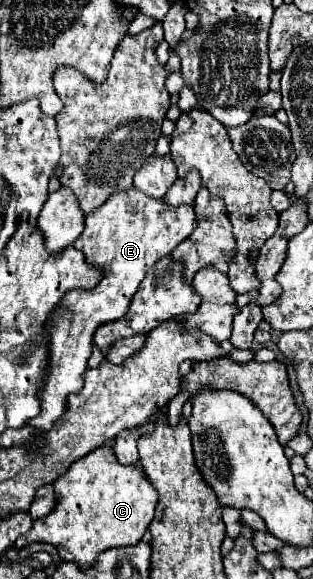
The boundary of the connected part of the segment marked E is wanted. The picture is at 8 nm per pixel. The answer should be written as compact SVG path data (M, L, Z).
M135 187L113 193L101 207L95 207L85 215L85 231L79 235L73 247L85 253L89 265L105 269L105 277L93 289L69 291L47 323L51 369L39 395L41 413L29 421L31 427L49 431L49 427L63 415L65 399L83 387L81 375L91 357L95 329L101 323L109 323L125 315L139 283L145 279L147 269L157 263L157 259L169 255L193 233L195 227L193 205L171 207L165 203L165 199L153 199Z

